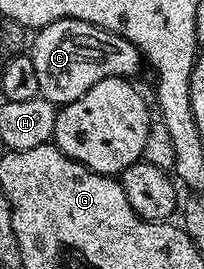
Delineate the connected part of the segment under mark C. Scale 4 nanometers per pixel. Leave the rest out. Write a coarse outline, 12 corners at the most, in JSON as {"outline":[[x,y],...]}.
{"outline":[[77,19],[39,28],[30,54],[57,105],[142,67],[130,41]]}

